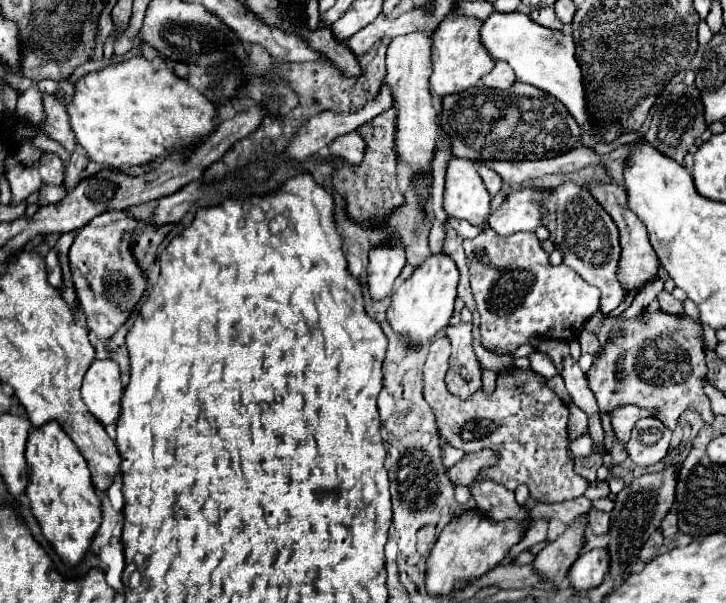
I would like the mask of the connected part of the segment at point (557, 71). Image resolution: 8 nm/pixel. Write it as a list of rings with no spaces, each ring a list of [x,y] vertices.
[[[493,11],[487,21],[481,25],[479,31],[483,47],[487,47],[489,55],[497,61],[505,61],[517,75],[517,81],[535,85],[549,95],[557,97],[569,113],[577,119],[577,123],[589,129],[589,115],[587,103],[583,95],[583,81],[581,81],[581,67],[575,61],[575,45],[573,37],[565,31],[553,31],[537,25],[525,13],[497,13]]]

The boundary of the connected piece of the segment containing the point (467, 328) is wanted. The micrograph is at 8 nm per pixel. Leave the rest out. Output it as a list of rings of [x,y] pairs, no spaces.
[[[455,323],[445,329],[445,335],[451,341],[449,369],[445,375],[447,389],[459,399],[469,399],[481,387],[481,367],[473,353],[473,335],[471,323]]]

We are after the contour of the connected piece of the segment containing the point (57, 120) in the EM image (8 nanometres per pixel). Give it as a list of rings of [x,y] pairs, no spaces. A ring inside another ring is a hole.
[[[43,95],[43,103],[45,103],[47,121],[39,129],[43,129],[51,139],[59,141],[69,153],[73,153],[73,149],[75,149],[75,135],[71,131],[69,119],[67,119],[65,105],[59,103],[53,95]]]

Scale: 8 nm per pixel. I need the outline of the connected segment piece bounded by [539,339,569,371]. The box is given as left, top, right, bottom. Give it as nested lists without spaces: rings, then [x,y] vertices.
[[[543,339],[541,345],[539,345],[539,349],[541,349],[543,353],[547,353],[547,355],[553,359],[555,367],[561,371],[563,357],[569,353],[569,345],[567,345],[567,341],[563,341],[563,339]]]

